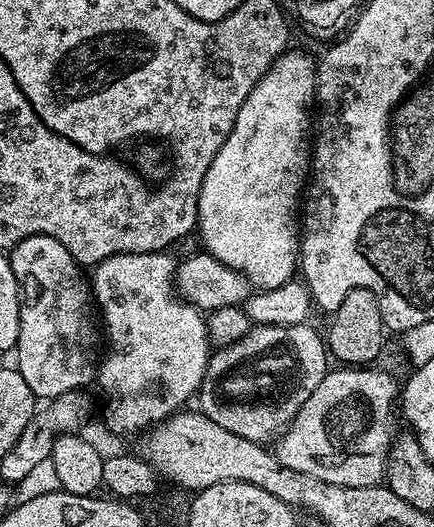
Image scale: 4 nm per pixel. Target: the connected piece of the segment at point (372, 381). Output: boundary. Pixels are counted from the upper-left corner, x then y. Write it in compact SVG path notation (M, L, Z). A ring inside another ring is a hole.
M338 366L335 369L335 372L334 369L327 371L326 377L320 382L320 386L316 386L316 390L312 390L312 398L308 398L308 402L304 402L304 406L298 411L289 428L278 437L272 451L280 462L284 462L284 466L288 466L292 470L300 470L300 474L312 474L312 478L320 478L320 482L332 482L336 486L373 488L386 474L386 458L390 455L390 441L396 435L394 412L396 416L396 401L400 396L400 384L397 384L388 373L377 372L377 367L374 366Z

